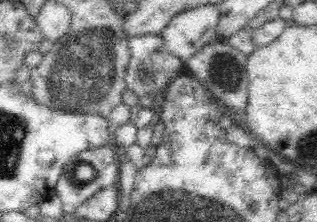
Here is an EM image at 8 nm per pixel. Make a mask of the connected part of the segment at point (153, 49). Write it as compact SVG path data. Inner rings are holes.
M143 33L137 36L129 37L129 64L125 72L125 86L133 91L138 97L149 95L153 98L159 91L165 91L168 84L179 74L186 73L185 62L178 56L175 56L166 46L161 34Z

